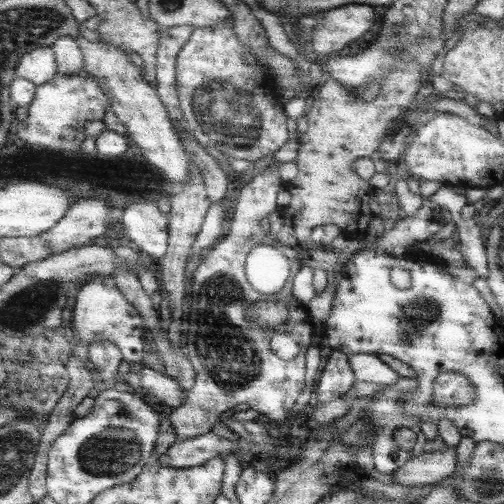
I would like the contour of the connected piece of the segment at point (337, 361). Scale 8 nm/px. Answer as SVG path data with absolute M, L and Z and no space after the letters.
M336 350L326 351L325 366L319 372L316 390L314 391L319 403L328 403L341 399L354 382L353 372L349 366L348 356Z

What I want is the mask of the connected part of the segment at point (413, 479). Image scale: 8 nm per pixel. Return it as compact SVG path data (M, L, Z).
M444 445L439 450L429 450L409 457L403 466L392 472L394 484L401 486L430 486L450 475L455 468L455 448Z

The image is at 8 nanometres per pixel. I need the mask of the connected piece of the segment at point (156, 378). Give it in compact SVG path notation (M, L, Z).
M148 367L140 370L139 384L141 384L142 393L149 392L153 398L157 398L163 405L175 409L181 406L185 392L174 382L173 378L165 372L156 372Z

